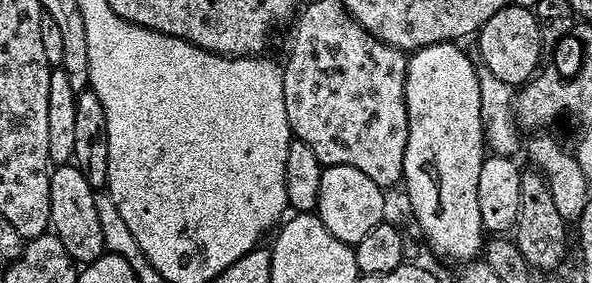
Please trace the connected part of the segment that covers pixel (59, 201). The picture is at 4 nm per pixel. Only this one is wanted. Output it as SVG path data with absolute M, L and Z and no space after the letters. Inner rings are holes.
M67 163L57 166L50 173L50 221L55 237L64 243L66 253L75 263L89 263L95 261L107 252L107 230L100 227L100 215L96 211L99 198L96 190L88 183L88 179L78 170L77 164Z

